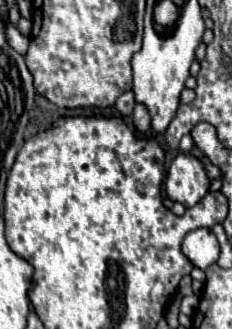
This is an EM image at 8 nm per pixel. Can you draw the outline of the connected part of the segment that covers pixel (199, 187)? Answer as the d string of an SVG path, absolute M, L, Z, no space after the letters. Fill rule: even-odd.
M178 154L168 168L164 188L172 202L180 202L184 208L196 206L208 192L204 164L190 154Z

